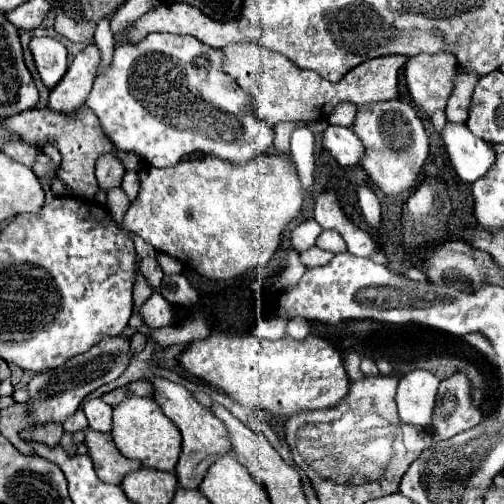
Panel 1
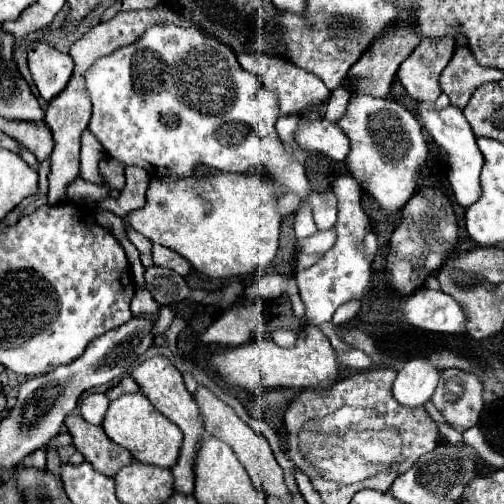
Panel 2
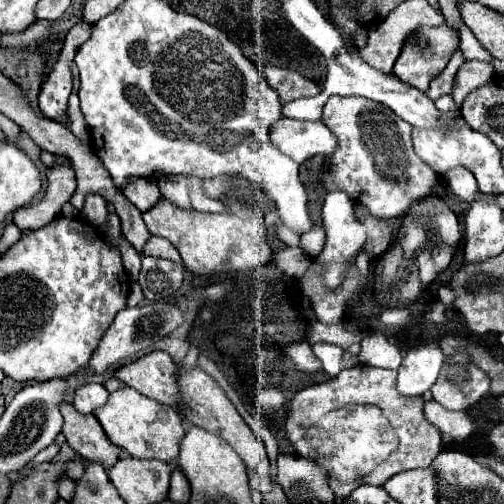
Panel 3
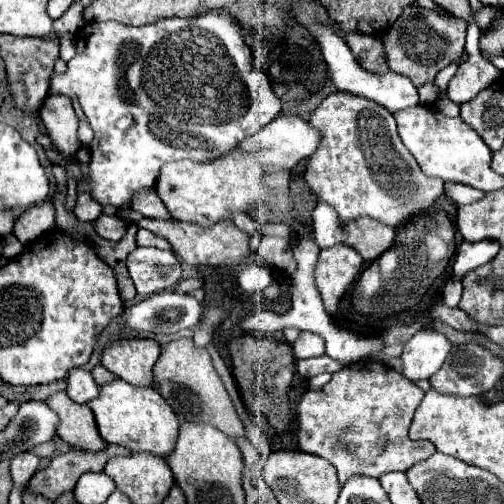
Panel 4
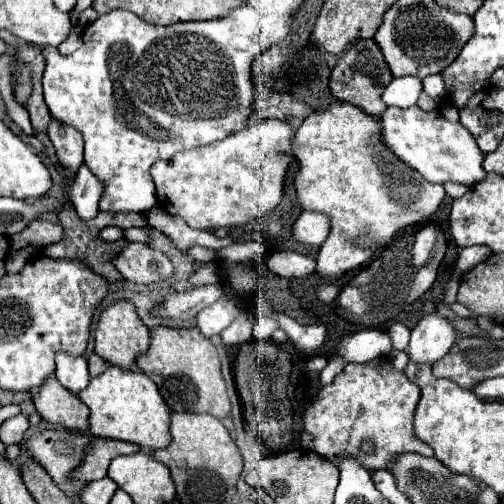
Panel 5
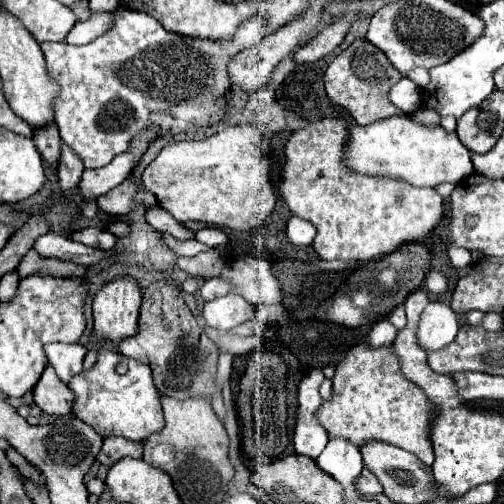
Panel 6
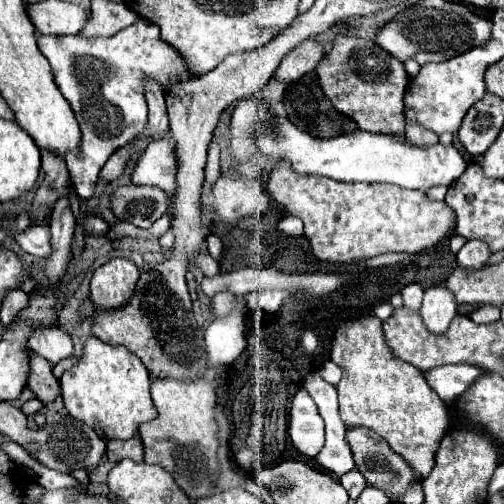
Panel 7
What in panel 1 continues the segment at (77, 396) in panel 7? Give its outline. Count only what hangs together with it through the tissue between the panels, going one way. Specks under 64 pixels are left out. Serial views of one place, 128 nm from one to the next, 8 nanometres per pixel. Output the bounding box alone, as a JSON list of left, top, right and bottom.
[112,398,182,472]

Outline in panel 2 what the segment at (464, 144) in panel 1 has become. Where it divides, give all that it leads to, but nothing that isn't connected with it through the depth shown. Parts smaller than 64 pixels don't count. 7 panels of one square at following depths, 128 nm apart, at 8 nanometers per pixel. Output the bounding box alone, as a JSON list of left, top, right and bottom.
[416,102,482,208]

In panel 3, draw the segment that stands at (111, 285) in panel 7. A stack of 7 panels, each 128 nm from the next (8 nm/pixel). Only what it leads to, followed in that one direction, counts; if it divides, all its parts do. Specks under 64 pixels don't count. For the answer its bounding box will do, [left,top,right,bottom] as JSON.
[114,352,176,406]

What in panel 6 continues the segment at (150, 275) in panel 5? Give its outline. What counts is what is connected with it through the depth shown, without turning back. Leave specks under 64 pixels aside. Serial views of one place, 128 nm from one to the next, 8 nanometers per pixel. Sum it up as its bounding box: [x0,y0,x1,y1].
[34,232,110,264]

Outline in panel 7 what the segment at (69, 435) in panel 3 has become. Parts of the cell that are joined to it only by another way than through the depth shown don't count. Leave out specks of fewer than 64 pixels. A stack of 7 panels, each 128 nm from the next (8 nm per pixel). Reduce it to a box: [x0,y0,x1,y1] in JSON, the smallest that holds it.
[28,352,60,404]

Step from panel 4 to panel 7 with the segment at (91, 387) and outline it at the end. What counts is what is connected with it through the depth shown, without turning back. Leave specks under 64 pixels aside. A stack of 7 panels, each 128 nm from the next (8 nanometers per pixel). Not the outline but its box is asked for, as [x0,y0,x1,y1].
[28,328,72,364]

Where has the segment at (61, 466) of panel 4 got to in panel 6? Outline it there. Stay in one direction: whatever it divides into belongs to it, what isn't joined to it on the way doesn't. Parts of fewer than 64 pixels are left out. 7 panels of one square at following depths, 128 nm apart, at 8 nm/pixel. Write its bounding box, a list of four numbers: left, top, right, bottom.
[98,438,142,466]

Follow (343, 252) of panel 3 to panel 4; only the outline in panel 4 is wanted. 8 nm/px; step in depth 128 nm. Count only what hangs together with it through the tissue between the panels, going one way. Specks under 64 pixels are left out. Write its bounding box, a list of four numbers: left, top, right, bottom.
[312,202,344,248]

